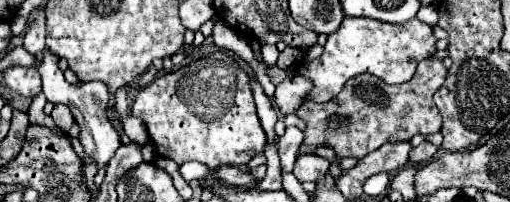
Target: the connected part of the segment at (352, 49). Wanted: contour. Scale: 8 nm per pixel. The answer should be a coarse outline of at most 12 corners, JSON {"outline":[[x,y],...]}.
{"outline":[[345,17],[299,67],[305,101],[373,73],[405,83],[435,53],[431,25]]}

